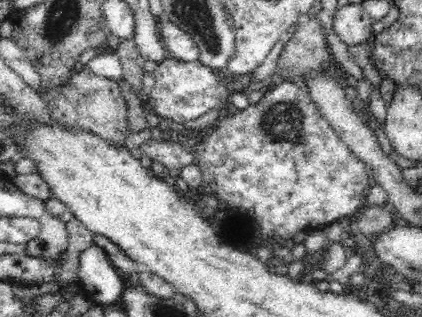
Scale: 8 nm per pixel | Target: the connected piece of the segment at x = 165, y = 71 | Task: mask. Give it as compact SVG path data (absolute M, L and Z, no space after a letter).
M168 57L161 64L157 64L152 74L155 83L147 104L154 114L165 120L184 125L186 122L203 116L206 112L211 112L215 116L217 111L226 108L229 102L230 91L221 84L219 76L213 72L213 69L199 60L183 62Z

